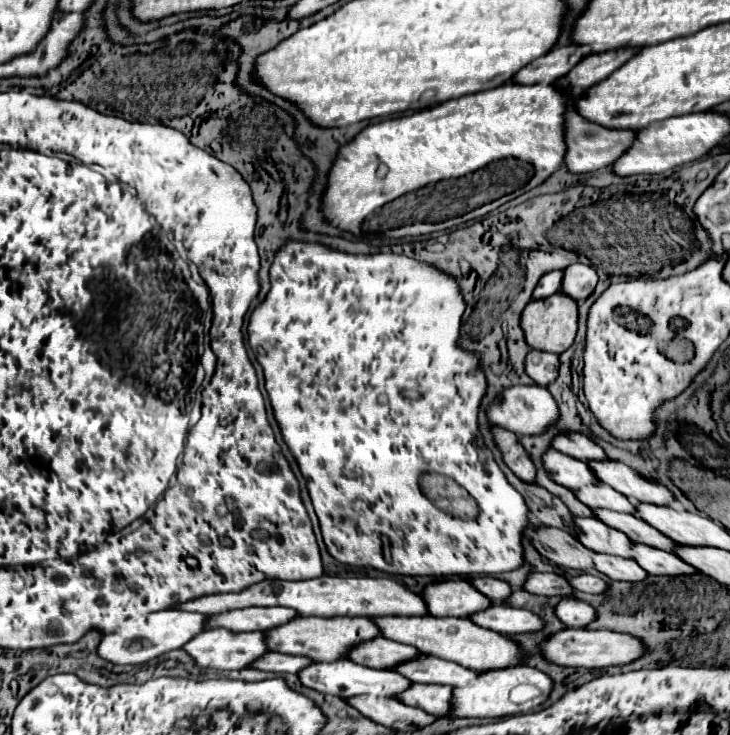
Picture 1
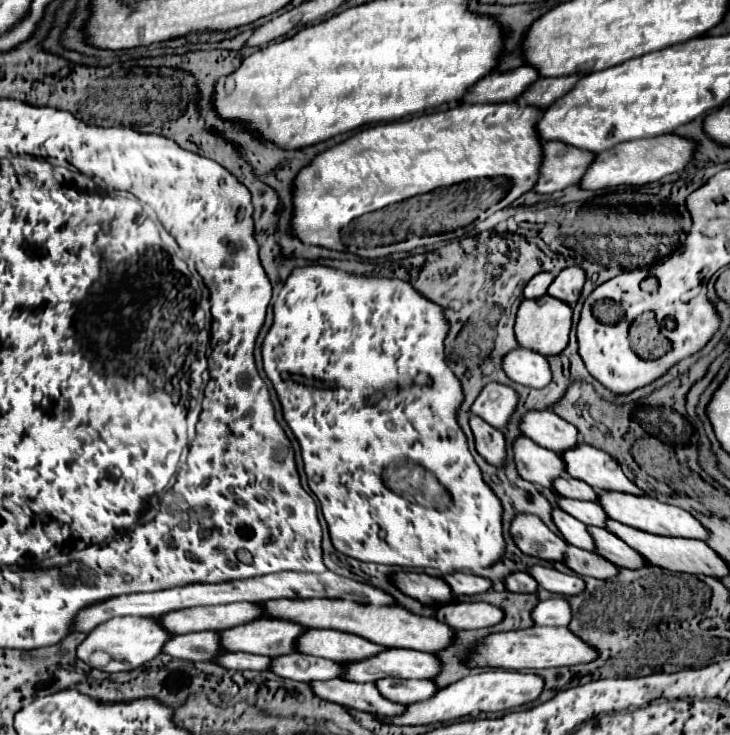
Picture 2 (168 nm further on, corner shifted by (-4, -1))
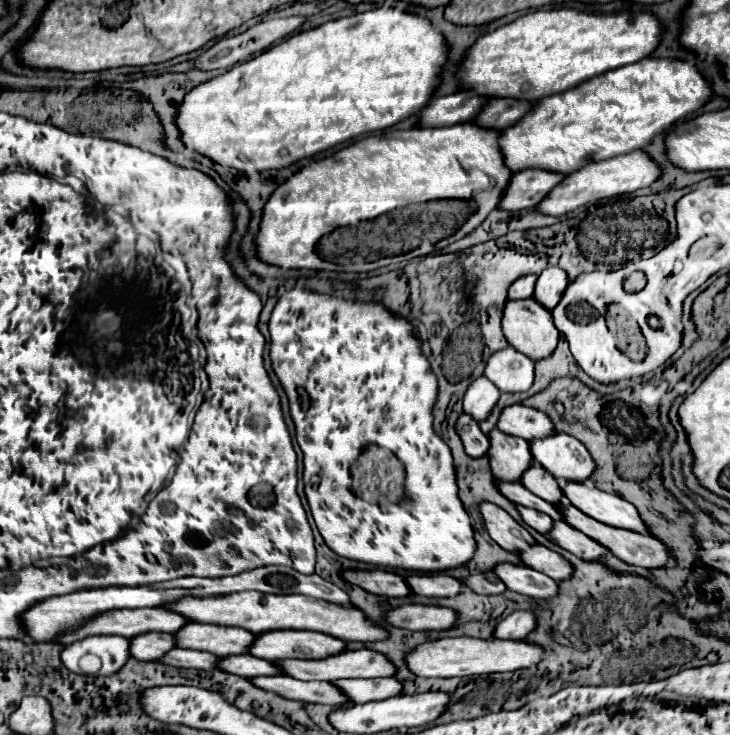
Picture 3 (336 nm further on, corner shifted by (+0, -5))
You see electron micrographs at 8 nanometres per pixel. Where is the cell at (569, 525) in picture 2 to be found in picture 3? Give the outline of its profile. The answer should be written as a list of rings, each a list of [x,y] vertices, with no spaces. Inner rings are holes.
[[[518,506],[518,512],[522,514],[522,518],[524,518],[524,522],[528,526],[532,526],[534,530],[538,530],[542,534],[548,534],[552,530],[552,526],[554,526],[554,520],[548,514],[542,514],[538,510],[532,510],[532,508],[526,508],[526,506]]]

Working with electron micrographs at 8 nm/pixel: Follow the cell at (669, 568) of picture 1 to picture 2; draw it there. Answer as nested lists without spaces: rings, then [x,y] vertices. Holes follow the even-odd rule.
[[[590,526],[590,536],[594,536],[594,552],[616,566],[622,568],[640,568],[644,564],[642,556],[634,550],[630,550],[628,544],[624,544],[620,538],[612,536],[606,528]]]

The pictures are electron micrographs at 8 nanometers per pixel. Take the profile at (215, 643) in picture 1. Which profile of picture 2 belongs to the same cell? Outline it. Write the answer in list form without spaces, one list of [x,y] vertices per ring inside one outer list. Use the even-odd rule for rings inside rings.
[[[194,632],[194,634],[180,634],[174,640],[164,644],[162,654],[192,660],[192,662],[212,662],[212,658],[222,650],[216,632]]]

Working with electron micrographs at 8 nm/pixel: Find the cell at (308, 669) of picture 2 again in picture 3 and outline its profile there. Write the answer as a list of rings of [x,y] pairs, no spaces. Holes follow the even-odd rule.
[[[226,656],[222,658],[222,670],[244,678],[254,676],[282,676],[282,668],[274,662],[256,656]]]

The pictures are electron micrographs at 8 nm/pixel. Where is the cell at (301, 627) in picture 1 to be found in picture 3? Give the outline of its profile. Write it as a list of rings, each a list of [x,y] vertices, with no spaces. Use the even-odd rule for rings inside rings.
[[[190,624],[176,634],[180,648],[192,648],[202,652],[214,652],[216,656],[236,656],[248,654],[250,646],[256,642],[256,634],[234,626],[216,624]]]

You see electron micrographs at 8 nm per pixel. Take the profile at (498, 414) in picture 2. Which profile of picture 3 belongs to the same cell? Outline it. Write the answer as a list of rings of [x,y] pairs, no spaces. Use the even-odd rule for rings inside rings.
[[[480,376],[466,390],[464,412],[470,414],[476,422],[484,422],[490,416],[492,408],[496,406],[498,398],[500,398],[500,390],[486,376]]]

